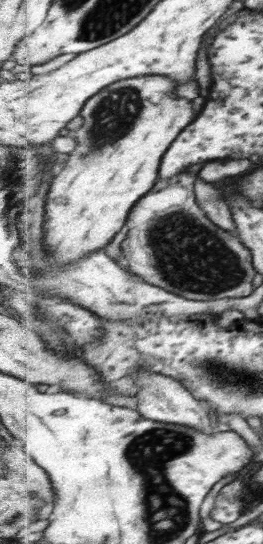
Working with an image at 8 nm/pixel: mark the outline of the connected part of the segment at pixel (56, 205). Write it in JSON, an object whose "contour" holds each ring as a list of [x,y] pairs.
{"contour":[[[166,75],[137,76],[110,84],[85,104],[81,112],[84,126],[71,134],[76,139],[76,147],[56,173],[47,196],[44,242],[53,263],[77,263],[90,253],[100,251],[129,222],[137,202],[156,186],[170,142],[194,120],[191,102],[178,98],[176,86],[174,79]]]}

